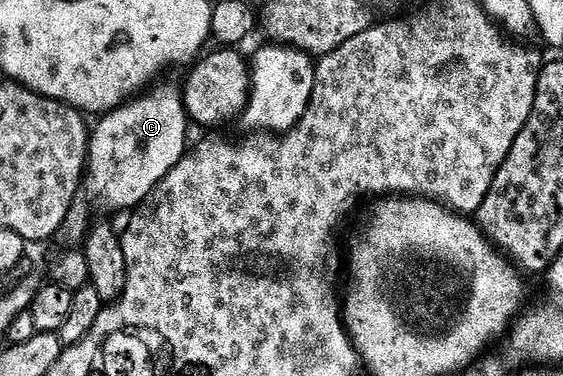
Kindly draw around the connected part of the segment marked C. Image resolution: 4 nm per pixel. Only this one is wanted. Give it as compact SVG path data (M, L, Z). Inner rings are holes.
M153 86L150 93L141 94L131 103L99 116L97 123L100 124L91 128L82 197L69 209L58 234L59 241L69 248L79 248L89 235L88 203L97 203L104 211L127 212L139 208L185 155L190 120L184 109L181 88L160 86Z

